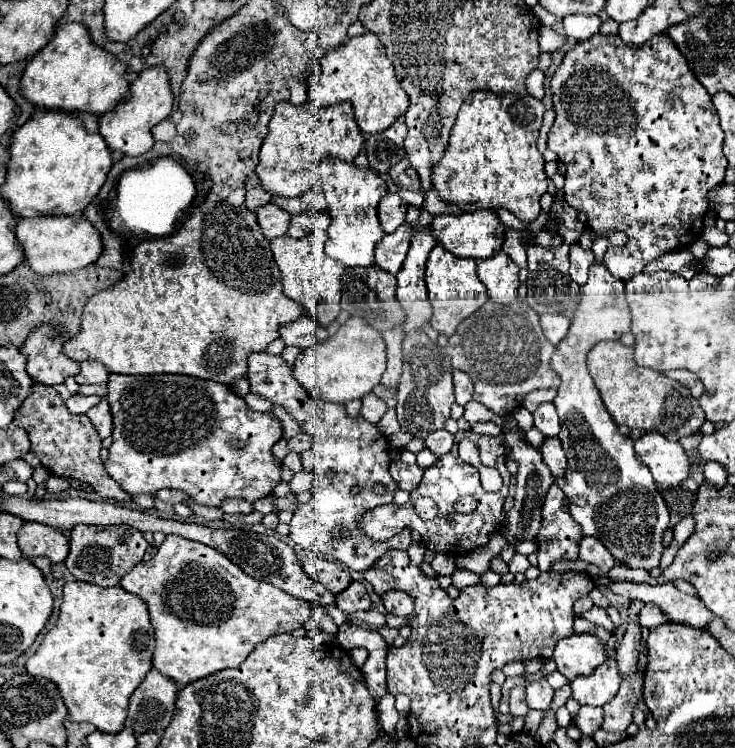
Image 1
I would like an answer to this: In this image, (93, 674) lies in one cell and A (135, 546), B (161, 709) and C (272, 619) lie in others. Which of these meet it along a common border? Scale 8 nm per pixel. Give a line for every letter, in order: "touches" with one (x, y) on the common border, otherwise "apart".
A: touches (95, 583)
B: touches (130, 696)
C: touches (149, 616)

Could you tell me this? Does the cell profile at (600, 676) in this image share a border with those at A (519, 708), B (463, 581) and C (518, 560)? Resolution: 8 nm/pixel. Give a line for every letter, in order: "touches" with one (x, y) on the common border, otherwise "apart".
A: apart
B: apart
C: apart

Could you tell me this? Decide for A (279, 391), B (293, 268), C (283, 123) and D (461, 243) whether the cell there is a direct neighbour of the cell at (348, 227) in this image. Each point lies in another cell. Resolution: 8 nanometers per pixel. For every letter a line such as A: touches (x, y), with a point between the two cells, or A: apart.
A: apart
B: touches (328, 255)
C: touches (320, 177)
D: apart

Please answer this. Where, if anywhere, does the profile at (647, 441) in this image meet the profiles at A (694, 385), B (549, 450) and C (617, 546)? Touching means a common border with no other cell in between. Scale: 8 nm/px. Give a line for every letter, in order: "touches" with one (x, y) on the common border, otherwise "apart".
A: apart
B: apart
C: touches (647, 468)

